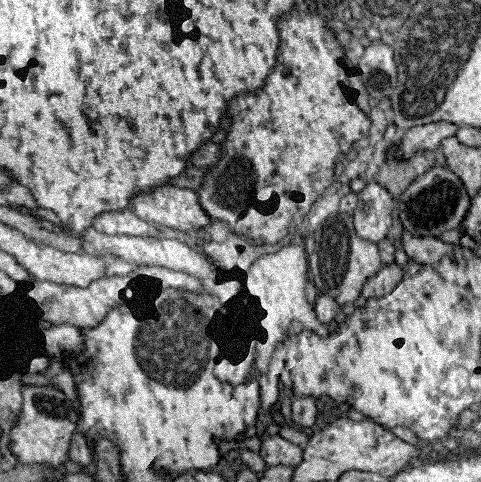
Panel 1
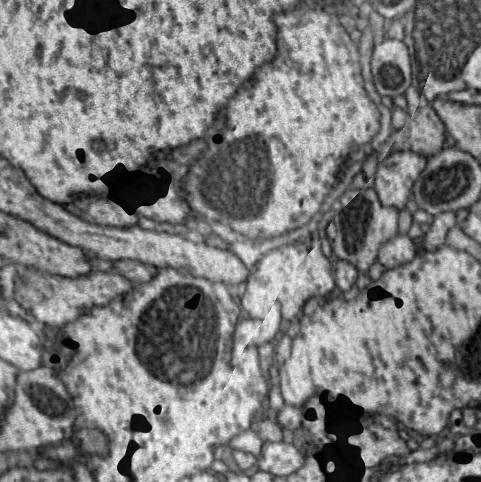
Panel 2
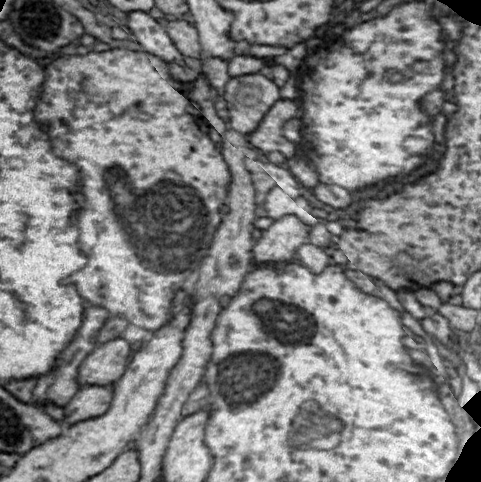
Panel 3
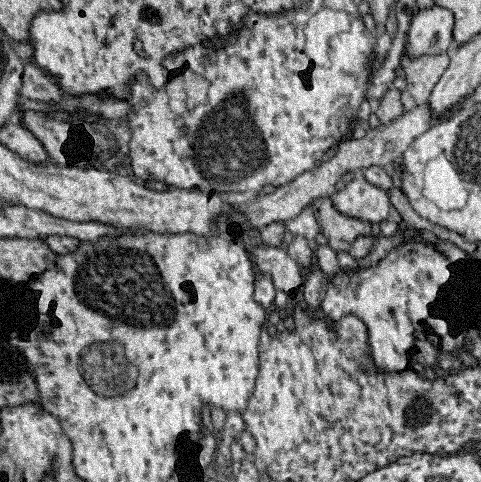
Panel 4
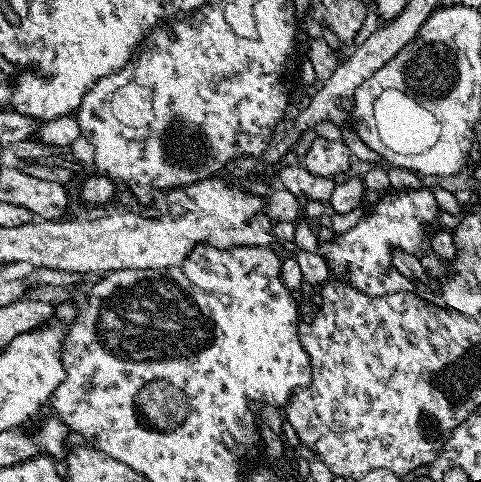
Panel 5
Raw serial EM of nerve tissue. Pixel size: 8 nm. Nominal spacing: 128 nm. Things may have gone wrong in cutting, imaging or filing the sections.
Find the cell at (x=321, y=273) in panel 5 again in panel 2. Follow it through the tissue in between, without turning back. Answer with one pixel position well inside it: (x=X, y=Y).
(x=7, y=187)

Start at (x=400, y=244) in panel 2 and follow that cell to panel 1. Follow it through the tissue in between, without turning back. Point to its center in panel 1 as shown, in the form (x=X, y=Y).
(x=382, y=283)

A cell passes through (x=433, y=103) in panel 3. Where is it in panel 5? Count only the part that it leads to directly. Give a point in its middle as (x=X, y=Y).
(x=410, y=267)

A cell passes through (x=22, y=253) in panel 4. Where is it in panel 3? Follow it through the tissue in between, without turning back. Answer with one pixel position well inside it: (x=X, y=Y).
(x=187, y=464)

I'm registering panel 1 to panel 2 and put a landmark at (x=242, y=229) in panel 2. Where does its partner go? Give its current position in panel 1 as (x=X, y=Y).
(x=236, y=230)

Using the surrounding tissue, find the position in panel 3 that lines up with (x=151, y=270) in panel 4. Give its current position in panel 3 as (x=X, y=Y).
(x=240, y=348)

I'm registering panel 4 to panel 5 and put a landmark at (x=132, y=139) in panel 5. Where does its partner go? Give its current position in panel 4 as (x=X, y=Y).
(x=176, y=124)

